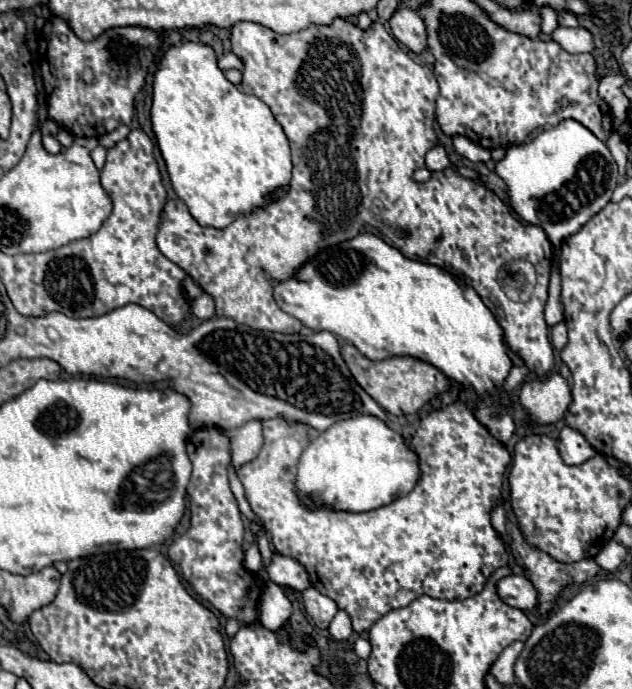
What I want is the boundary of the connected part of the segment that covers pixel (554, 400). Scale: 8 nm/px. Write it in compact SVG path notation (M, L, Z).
M559 374L521 384L519 404L529 414L529 424L553 424L563 418L571 402L571 390Z

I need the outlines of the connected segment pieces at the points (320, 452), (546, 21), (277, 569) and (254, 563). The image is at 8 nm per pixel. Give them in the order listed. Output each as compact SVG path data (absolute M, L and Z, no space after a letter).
M355 416L341 422L335 422L329 430L321 432L307 450L301 454L299 472L297 472L297 492L311 502L313 506L327 504L335 510L347 512L367 512L391 504L393 500L407 496L421 478L419 458L417 454L405 444L405 438L391 430L383 420L377 416Z
M543 6L539 14L541 14L541 32L551 34L559 26L559 22L557 22L559 14L551 6Z
M277 552L273 554L269 566L265 566L265 572L279 586L291 586L293 590L299 590L299 592L303 592L305 588L311 586L305 568L297 560L281 556Z
M257 540L251 544L251 548L245 552L245 566L253 572L261 570L263 568L263 560L261 560L261 554L259 554L259 548L257 548Z

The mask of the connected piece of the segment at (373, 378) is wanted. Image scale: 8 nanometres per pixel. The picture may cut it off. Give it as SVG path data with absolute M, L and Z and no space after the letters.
M345 344L341 348L341 354L357 380L357 384L389 414L401 416L401 414L415 414L423 404L427 404L431 398L437 394L443 394L445 390L451 388L451 380L437 370L433 364L423 362L419 358L411 356L391 356L385 360L369 360L365 358L353 344Z

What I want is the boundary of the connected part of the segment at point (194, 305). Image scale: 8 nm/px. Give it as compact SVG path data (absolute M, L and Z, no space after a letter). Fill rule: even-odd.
M201 294L199 298L195 298L195 300L191 302L191 310L193 310L193 314L195 314L197 318L209 320L209 318L215 316L215 302L213 302L211 296Z

